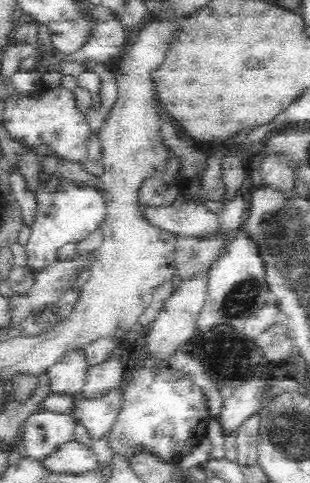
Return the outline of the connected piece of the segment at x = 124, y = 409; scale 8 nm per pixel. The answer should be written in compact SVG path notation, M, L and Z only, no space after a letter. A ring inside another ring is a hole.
M138 365L122 393L121 409L106 438L112 453L128 460L146 449L167 463L177 464L201 444L203 426L212 416L202 389L186 372L168 366Z

